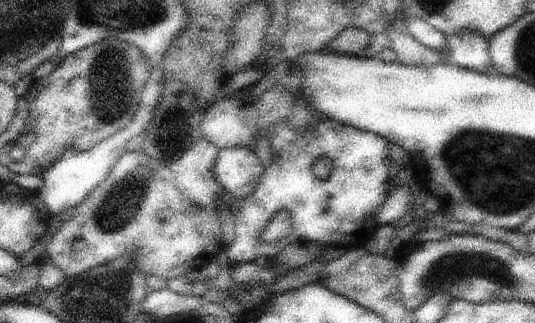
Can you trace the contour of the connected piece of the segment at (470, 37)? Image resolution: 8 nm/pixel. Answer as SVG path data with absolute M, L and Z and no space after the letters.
M470 30L447 37L451 52L450 62L459 66L491 75L495 73L489 52L489 43L480 32Z

